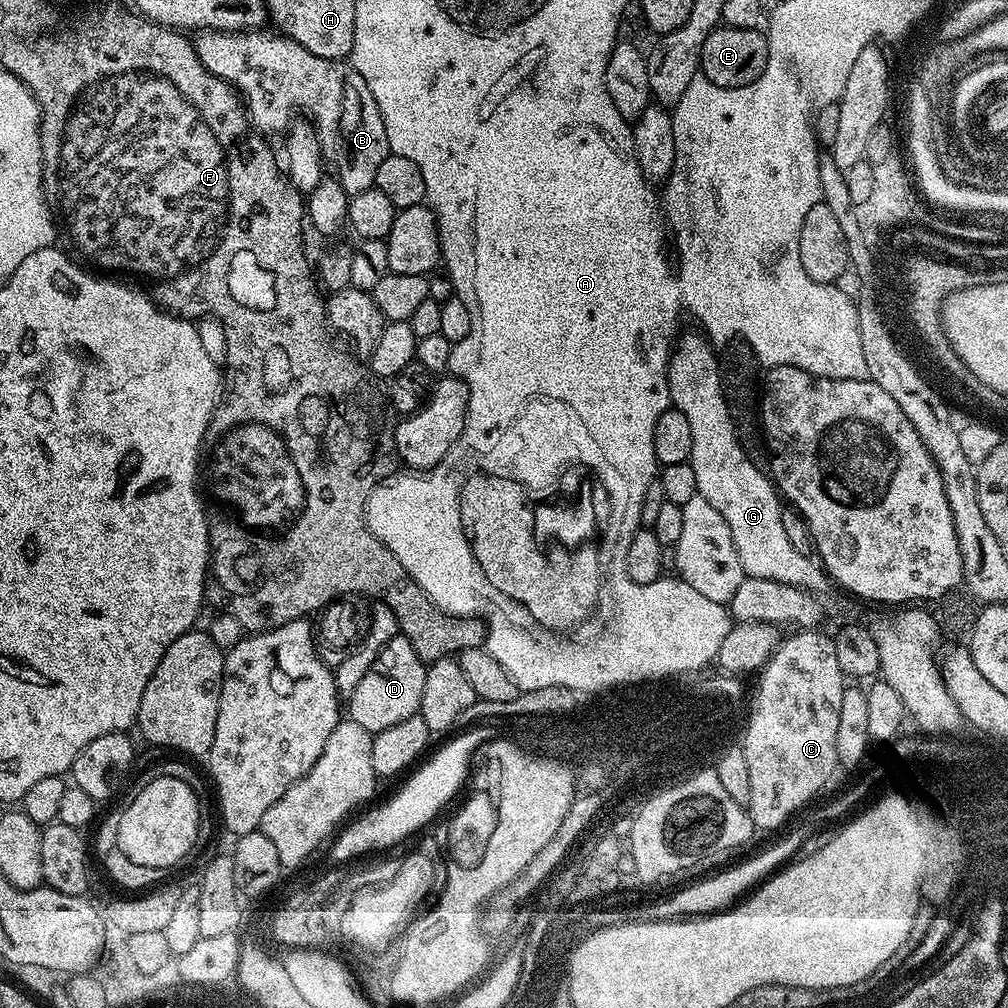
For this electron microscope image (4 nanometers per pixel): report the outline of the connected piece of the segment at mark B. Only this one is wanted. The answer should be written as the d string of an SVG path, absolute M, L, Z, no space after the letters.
M207 30L195 37L196 56L218 78L231 84L240 93L250 123L255 131L261 134L268 132L283 133L296 115L296 108L309 112L313 116L314 127L320 139L321 153L332 152L332 164L336 181L342 186L344 193L350 198L354 194L362 194L362 190L373 187L376 183L378 166L390 155L386 126L382 122L382 114L378 110L378 102L374 102L374 94L366 86L366 78L358 74L351 63L344 60L327 60L310 54L302 45L283 35L267 36L264 30L247 32L209 32Z

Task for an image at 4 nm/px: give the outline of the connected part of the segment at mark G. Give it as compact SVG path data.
M699 331L681 335L668 359L668 389L671 407L686 414L690 434L694 434L692 459L694 478L698 481L697 493L726 518L738 558L744 567L745 577L770 578L790 586L821 594L830 585L830 577L811 555L794 550L794 542L782 527L782 497L777 492L748 492L748 484L738 484L730 468L730 410L720 383L721 361L712 351L713 345Z

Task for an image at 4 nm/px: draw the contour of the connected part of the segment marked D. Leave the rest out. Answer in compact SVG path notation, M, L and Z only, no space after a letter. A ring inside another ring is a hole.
M402 635L390 638L376 653L370 670L366 670L358 690L346 700L347 719L358 722L367 732L378 733L406 722L406 718L417 715L422 702L422 690L426 682L426 664L418 658L414 646Z

